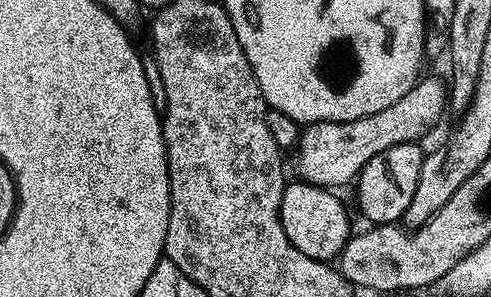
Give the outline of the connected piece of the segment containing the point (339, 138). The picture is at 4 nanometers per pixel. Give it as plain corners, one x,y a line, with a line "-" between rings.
424,76
416,81
409,95
401,95
397,103
377,111
377,115
365,115
356,121
322,121
306,126
300,132
299,144
294,150
298,176
309,185
319,185
322,189
338,190
338,185
350,186
358,178
359,172
381,151
397,147
401,143
418,142
439,121
443,109
449,105
449,89
435,77

